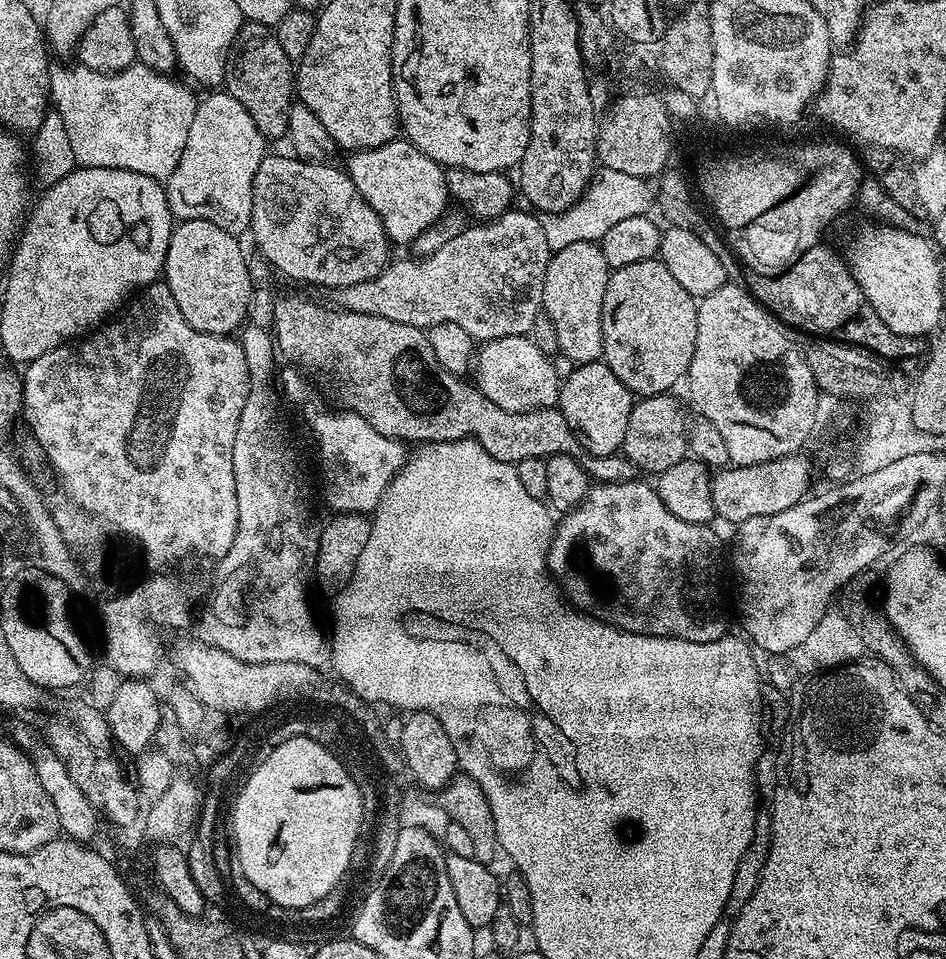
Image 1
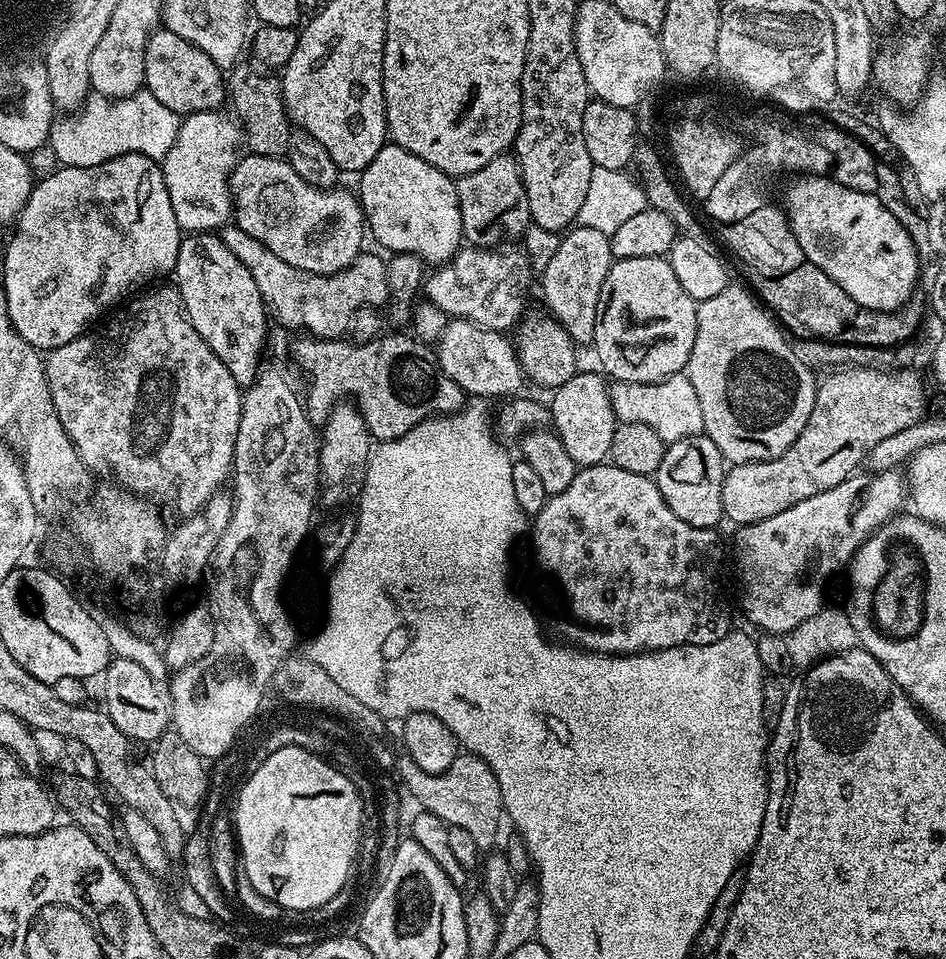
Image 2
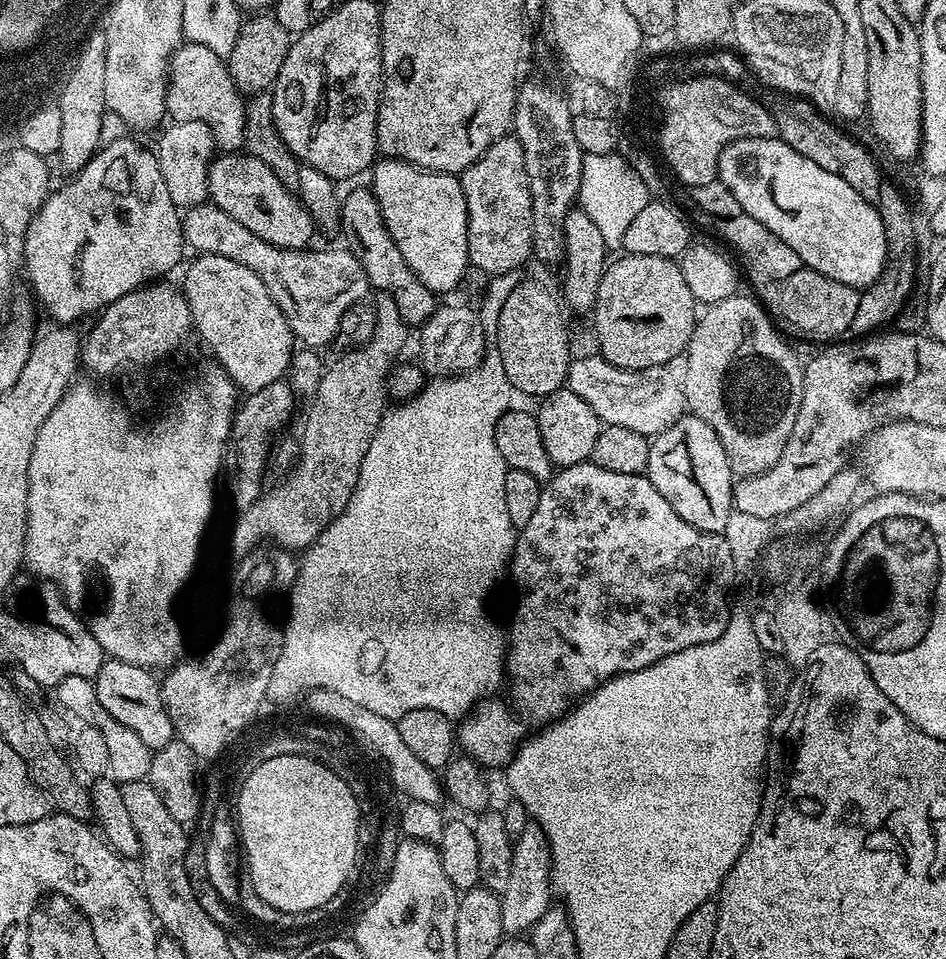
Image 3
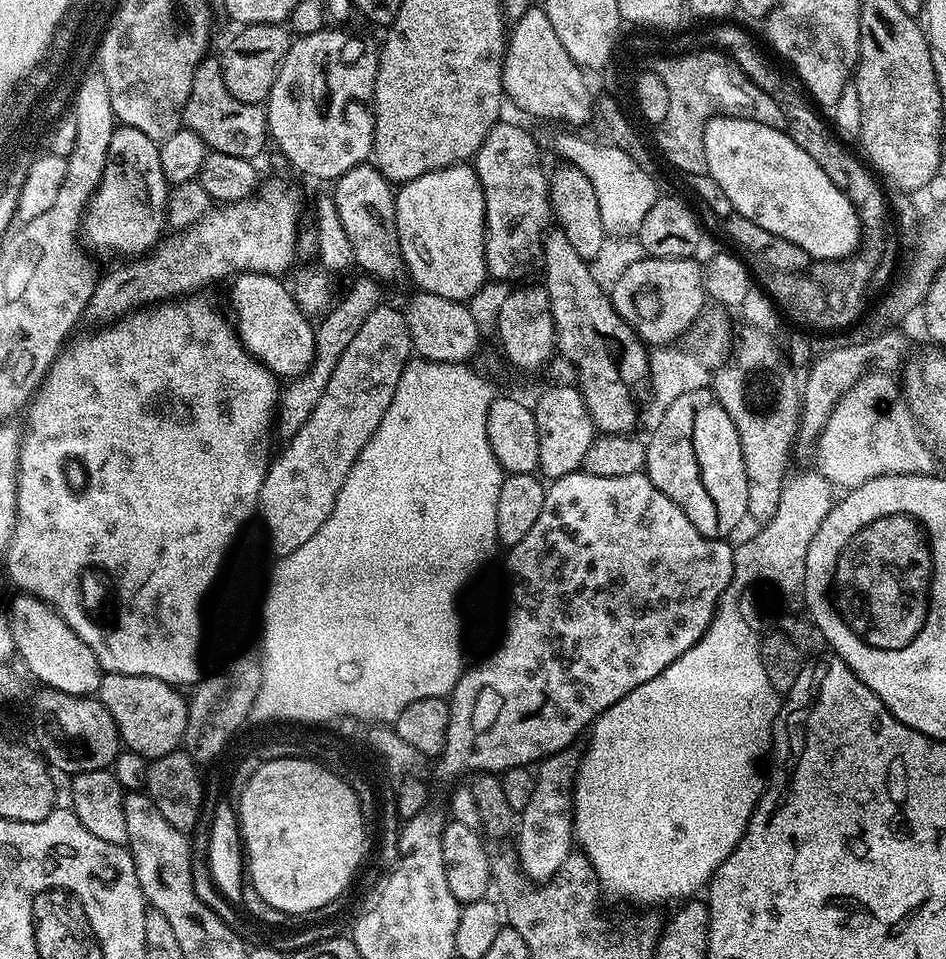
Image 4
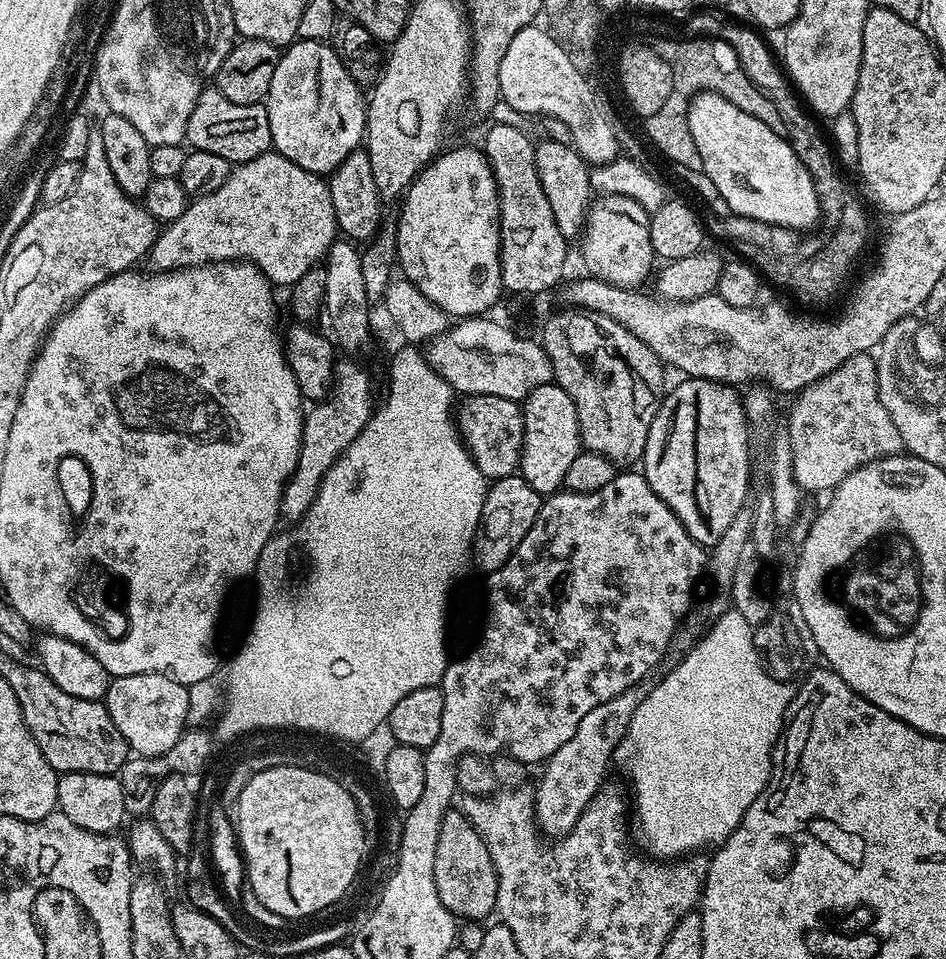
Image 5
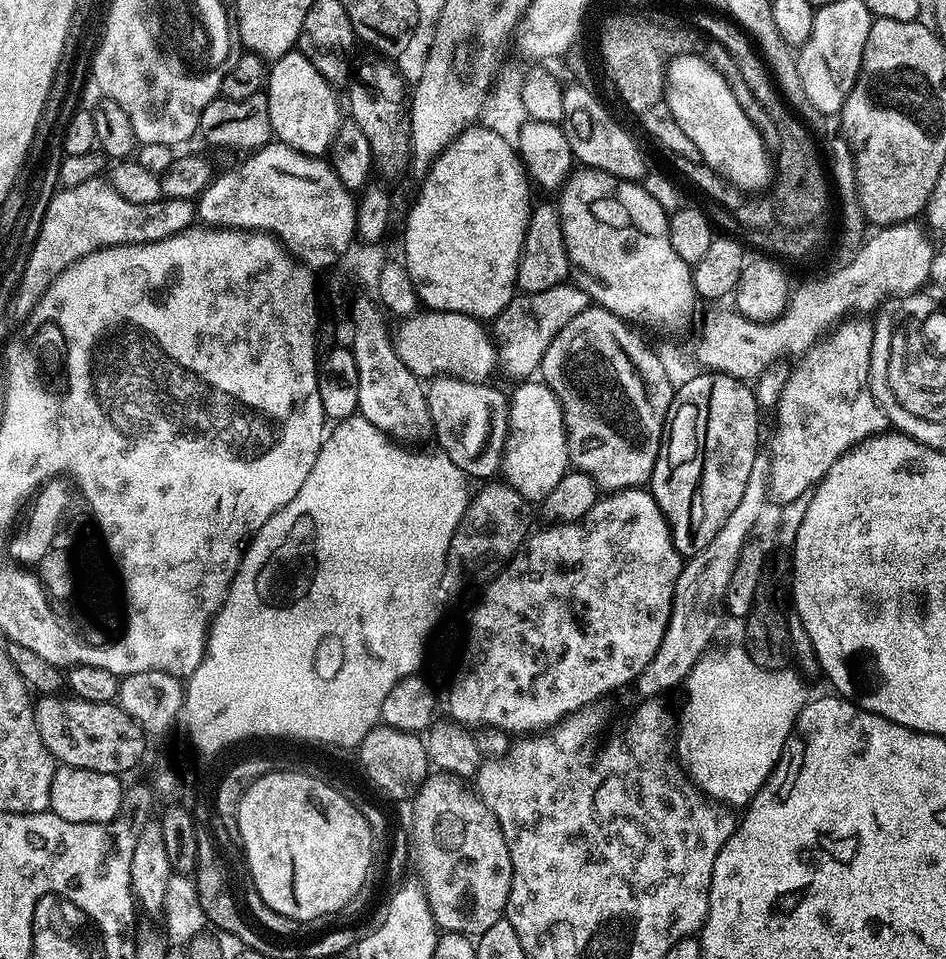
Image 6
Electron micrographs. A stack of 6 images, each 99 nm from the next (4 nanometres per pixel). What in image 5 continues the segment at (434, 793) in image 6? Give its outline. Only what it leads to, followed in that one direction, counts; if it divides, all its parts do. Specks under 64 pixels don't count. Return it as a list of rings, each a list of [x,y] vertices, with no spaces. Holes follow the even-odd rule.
[[[459,810],[450,811],[446,818],[442,818],[438,850],[434,858],[434,878],[442,906],[446,906],[446,910],[450,910],[461,921],[484,922],[488,915],[496,912],[498,874],[494,870],[490,850],[486,848],[480,832]]]

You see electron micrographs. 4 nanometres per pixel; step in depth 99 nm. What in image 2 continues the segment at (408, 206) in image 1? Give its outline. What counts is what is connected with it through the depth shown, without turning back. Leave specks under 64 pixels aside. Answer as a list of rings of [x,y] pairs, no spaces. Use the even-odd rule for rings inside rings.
[[[388,142],[385,143],[383,150],[374,158],[374,162],[370,162],[370,166],[366,166],[363,172],[359,173],[360,192],[358,191],[358,199],[364,211],[367,231],[381,244],[384,248],[389,248],[389,253],[395,254],[400,252],[409,252],[417,255],[425,265],[428,266],[443,266],[460,251],[462,247],[462,237],[464,227],[462,226],[462,214],[460,213],[460,203],[458,202],[458,194],[456,193],[456,180],[448,176],[442,170],[438,170],[434,166],[430,166],[430,162],[422,162],[422,158],[418,158],[414,154],[410,154],[406,150],[402,150],[397,144]]]

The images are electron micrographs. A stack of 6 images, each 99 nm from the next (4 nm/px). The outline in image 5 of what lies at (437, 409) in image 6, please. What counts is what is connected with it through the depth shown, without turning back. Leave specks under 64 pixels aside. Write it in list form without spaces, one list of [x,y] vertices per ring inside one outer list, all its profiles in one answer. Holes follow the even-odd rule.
[[[470,396],[463,402],[465,404],[458,408],[458,431],[478,470],[482,470],[485,480],[489,482],[513,475],[520,467],[520,447],[524,437],[524,413],[521,405],[514,400],[493,396]]]

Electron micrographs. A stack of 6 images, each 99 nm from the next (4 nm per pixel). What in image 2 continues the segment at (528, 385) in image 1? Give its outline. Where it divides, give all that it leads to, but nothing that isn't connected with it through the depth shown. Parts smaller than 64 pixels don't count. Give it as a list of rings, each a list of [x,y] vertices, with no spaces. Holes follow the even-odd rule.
[[[449,319],[446,330],[442,330],[435,345],[434,356],[440,371],[458,382],[460,389],[472,398],[512,398],[519,393],[516,391],[526,384],[525,373],[513,341],[505,333],[483,328],[469,320]]]

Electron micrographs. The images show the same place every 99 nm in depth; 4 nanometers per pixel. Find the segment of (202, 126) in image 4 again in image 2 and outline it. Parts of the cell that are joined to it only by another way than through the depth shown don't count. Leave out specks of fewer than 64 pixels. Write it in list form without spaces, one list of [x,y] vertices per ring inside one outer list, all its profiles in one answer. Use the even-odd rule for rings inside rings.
[[[163,26],[146,42],[143,87],[181,118],[195,112],[215,112],[226,100],[225,73],[202,50]]]

